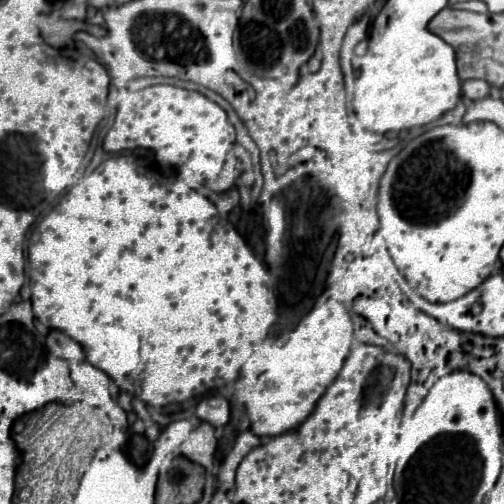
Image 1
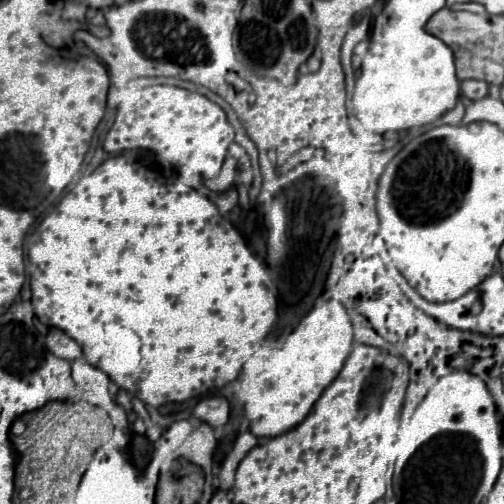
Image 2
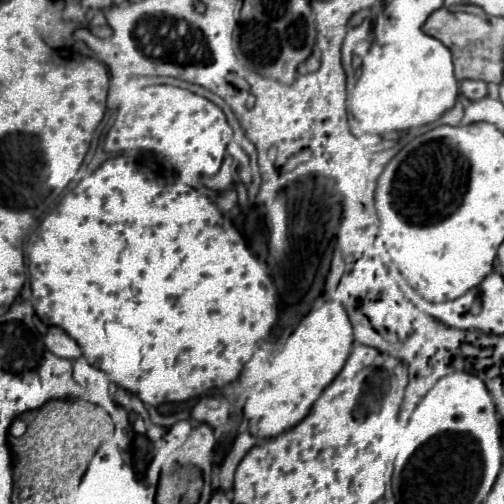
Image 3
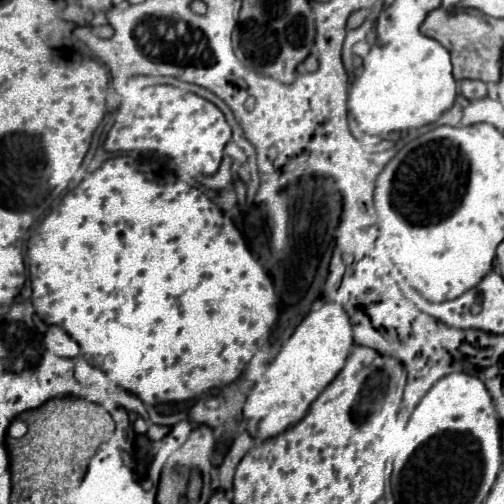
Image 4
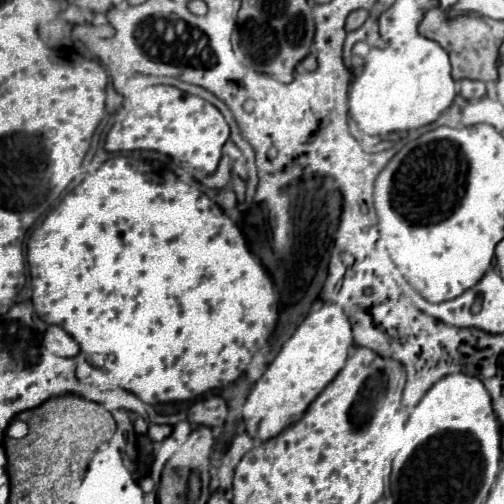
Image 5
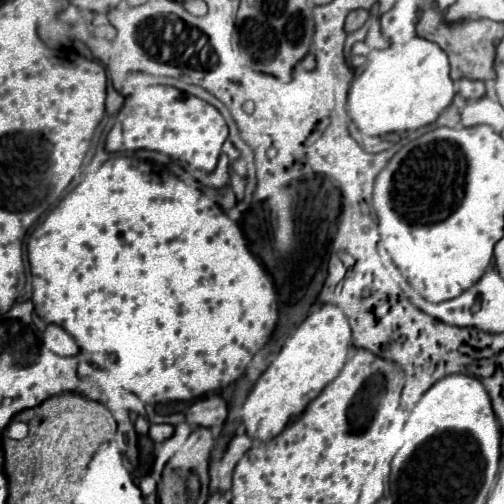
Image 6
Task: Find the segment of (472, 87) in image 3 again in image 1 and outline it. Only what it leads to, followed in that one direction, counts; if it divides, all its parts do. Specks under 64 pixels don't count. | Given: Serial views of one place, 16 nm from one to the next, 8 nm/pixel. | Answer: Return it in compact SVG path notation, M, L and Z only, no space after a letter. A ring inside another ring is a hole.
M466 80L462 84L462 94L470 100L480 100L490 94L490 86L486 80Z

